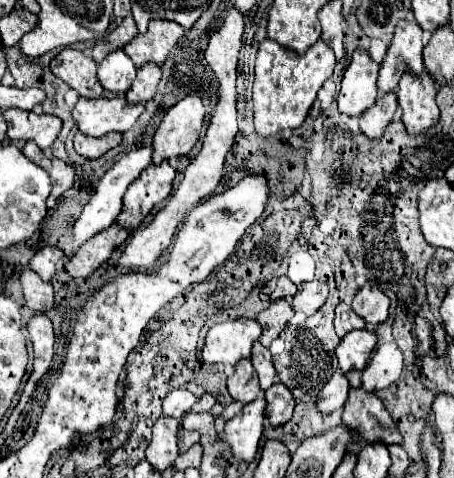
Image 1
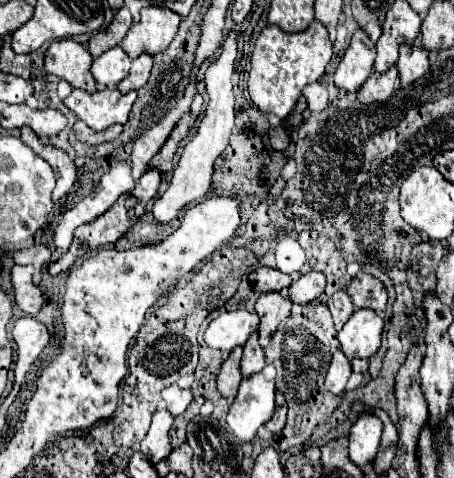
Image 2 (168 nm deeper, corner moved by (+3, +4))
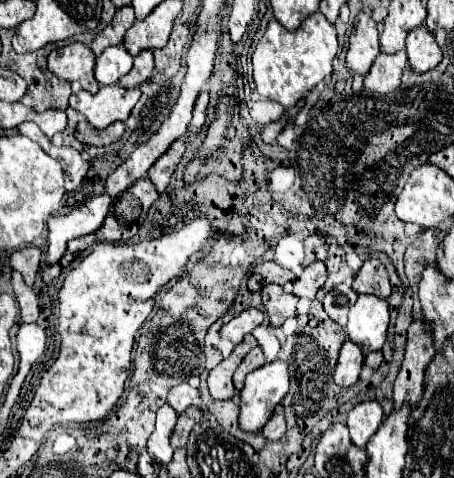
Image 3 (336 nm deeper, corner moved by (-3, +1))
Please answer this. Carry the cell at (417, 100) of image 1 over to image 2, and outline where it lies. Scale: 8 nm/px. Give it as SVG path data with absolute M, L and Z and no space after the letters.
M401 46L397 60L401 88L413 86L419 78L429 72L429 54L421 46Z

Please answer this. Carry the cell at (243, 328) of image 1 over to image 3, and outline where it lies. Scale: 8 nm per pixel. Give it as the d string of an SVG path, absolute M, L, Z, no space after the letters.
M249 307L249 309L241 311L239 315L235 315L227 325L223 325L221 335L229 337L237 345L243 341L243 335L251 333L257 325L261 325L261 321L263 321L263 313L255 307Z

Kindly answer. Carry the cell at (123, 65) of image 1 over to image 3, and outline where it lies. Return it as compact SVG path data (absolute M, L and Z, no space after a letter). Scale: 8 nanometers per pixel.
M107 47L103 55L97 57L95 65L95 79L99 85L113 85L117 83L123 75L129 73L133 67L133 57L125 51L125 47Z

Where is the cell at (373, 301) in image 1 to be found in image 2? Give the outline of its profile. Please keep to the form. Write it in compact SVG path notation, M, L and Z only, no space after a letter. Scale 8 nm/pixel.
M359 272L351 284L347 286L347 292L355 304L355 308L373 308L375 312L383 312L385 310L385 304L387 304L387 290L385 286L365 274L365 272Z

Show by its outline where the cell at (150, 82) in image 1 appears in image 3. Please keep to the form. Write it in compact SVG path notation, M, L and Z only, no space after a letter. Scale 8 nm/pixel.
M145 49L135 57L133 69L123 79L119 79L119 85L125 89L139 87L141 83L145 83L151 77L151 73L153 73L153 53L149 49Z

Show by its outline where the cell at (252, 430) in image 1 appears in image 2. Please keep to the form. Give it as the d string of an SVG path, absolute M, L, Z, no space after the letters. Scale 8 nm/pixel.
M253 374L241 382L239 394L235 396L227 414L227 426L241 442L253 442L259 426L263 426L275 410L275 382Z

